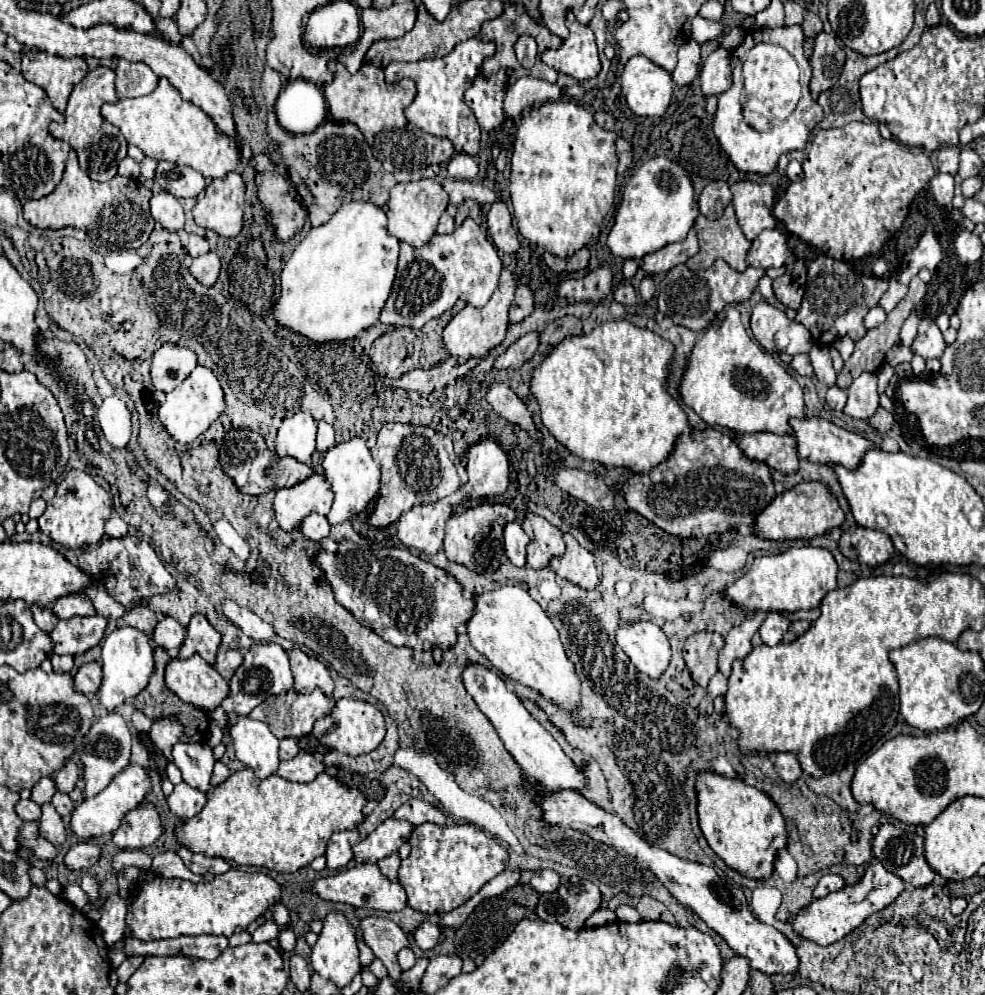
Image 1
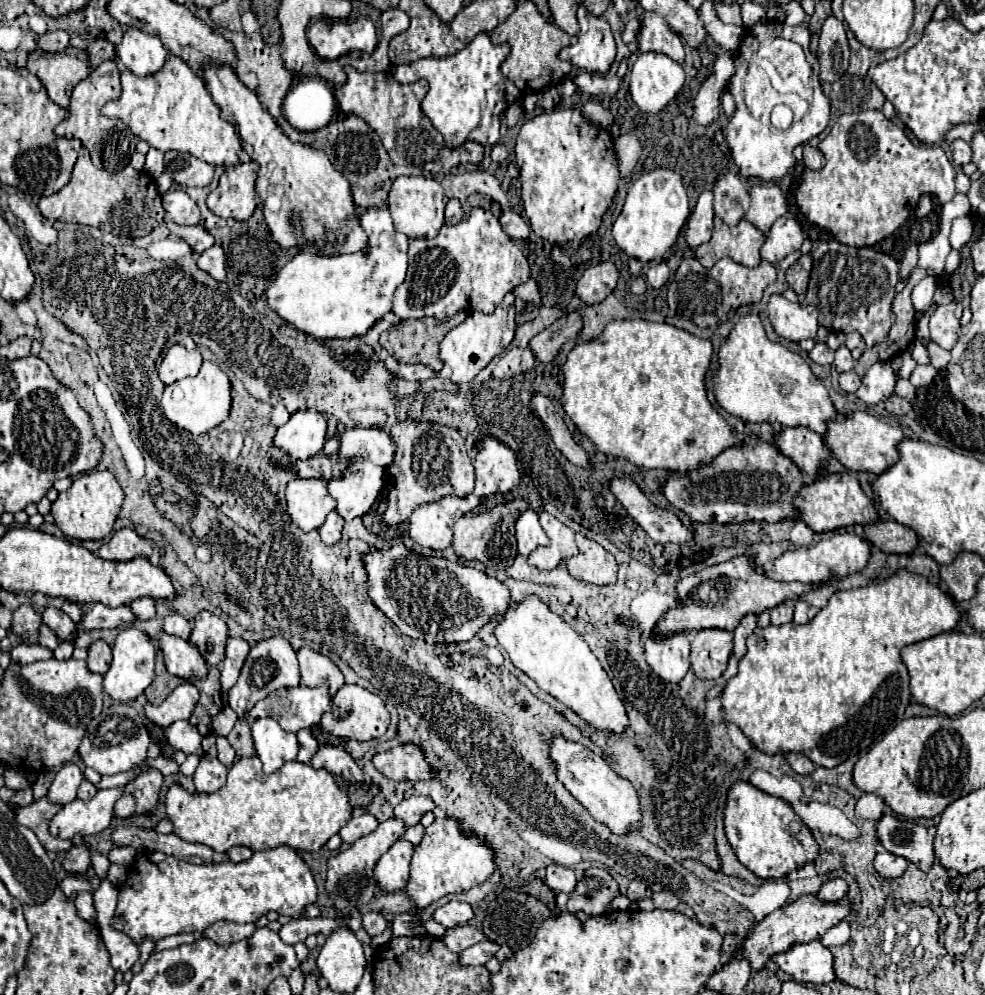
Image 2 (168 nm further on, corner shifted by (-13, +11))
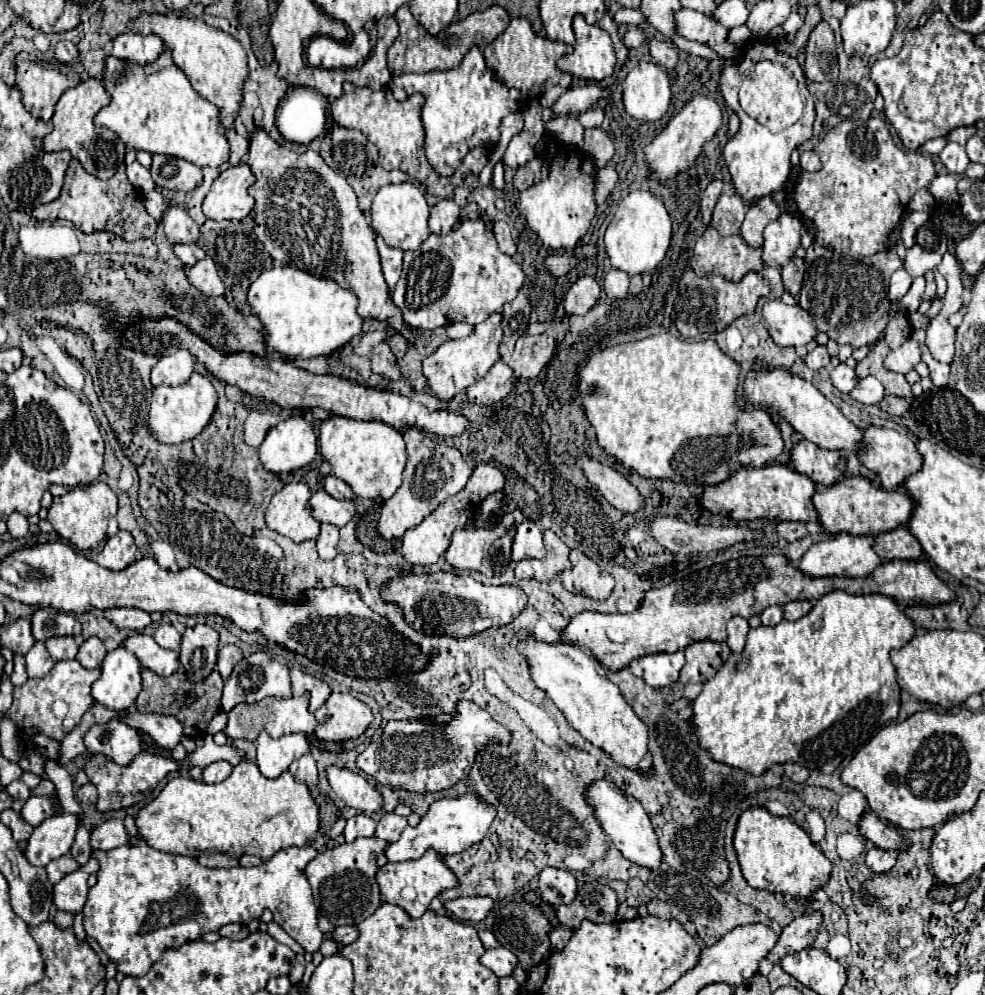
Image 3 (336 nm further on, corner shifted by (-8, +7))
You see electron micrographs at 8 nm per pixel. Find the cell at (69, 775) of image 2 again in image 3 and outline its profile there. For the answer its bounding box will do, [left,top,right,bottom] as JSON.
[21,797,53,827]

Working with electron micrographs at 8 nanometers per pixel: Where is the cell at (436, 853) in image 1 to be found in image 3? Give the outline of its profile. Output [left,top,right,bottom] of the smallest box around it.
[377,851,457,917]

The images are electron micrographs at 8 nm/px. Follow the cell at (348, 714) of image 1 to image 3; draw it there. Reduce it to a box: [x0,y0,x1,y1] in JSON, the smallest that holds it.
[315,693,373,741]

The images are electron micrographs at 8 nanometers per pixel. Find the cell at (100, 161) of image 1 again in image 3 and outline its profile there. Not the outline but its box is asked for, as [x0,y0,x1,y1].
[41,79,125,179]

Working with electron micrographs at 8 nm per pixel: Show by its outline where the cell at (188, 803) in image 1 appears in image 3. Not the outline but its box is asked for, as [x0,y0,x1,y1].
[203,761,233,783]

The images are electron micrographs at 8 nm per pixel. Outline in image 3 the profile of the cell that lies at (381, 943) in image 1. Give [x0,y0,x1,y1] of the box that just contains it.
[333,925,357,945]

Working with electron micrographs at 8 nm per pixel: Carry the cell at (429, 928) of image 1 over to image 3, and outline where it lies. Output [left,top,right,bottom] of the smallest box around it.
[445,897,493,923]

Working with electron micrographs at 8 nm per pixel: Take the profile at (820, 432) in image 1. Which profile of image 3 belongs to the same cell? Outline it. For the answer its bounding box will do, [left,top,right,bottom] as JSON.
[859,425,923,489]

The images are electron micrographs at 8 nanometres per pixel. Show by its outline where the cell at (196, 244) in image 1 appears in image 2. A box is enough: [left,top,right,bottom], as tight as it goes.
[166,221,214,253]

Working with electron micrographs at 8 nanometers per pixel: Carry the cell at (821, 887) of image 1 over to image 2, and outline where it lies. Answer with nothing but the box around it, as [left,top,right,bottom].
[818,877,848,901]

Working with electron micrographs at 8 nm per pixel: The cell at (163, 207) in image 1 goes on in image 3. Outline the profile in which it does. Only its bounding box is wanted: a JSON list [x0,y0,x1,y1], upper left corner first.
[163,207,199,245]

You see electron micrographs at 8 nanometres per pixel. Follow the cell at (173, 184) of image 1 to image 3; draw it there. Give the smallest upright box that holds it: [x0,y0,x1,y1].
[151,155,203,191]

